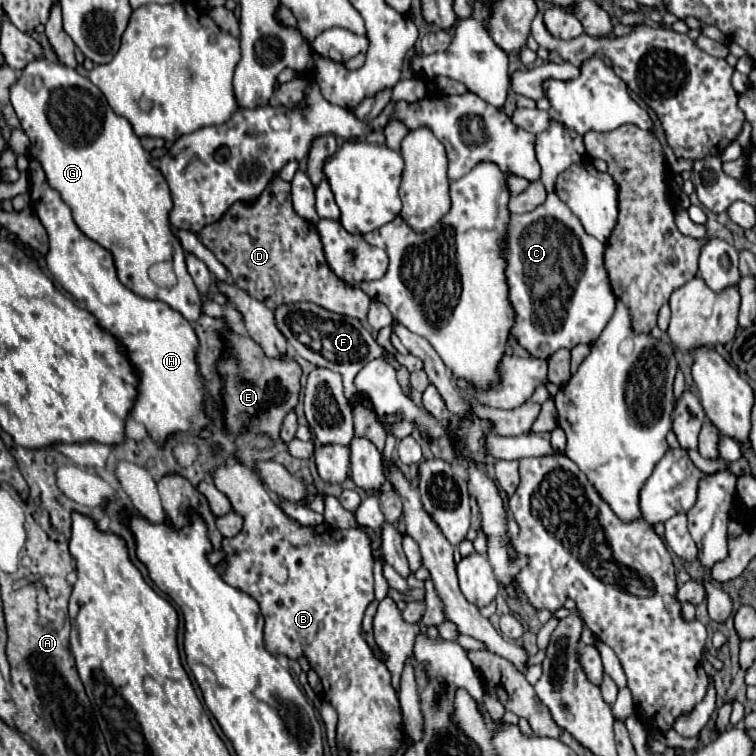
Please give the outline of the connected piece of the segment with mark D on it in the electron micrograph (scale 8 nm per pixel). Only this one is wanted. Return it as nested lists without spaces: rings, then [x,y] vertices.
[[[274,177],[254,203],[234,203],[214,225],[198,233],[200,241],[226,265],[234,283],[258,301],[276,309],[282,303],[312,301],[332,313],[366,321],[370,297],[340,281],[328,267],[320,235],[312,223],[298,217],[292,207],[290,183]]]

